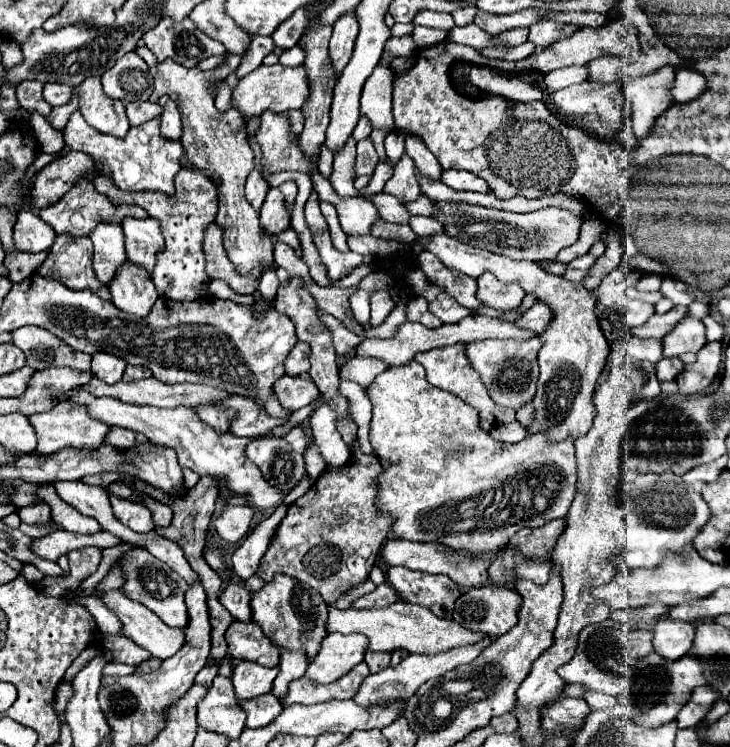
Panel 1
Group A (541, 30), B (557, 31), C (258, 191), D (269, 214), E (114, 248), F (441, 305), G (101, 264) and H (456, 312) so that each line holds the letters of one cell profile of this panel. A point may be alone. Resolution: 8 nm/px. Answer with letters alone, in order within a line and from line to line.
A B
C
D
E G
F H

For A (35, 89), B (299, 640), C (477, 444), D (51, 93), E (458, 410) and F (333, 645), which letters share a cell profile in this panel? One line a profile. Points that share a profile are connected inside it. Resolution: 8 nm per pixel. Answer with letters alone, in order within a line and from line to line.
A
B
C E
D
F

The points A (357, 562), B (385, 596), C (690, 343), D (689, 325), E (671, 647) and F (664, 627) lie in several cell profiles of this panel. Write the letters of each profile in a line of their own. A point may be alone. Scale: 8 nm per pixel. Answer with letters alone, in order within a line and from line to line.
A
B
C D
E F

